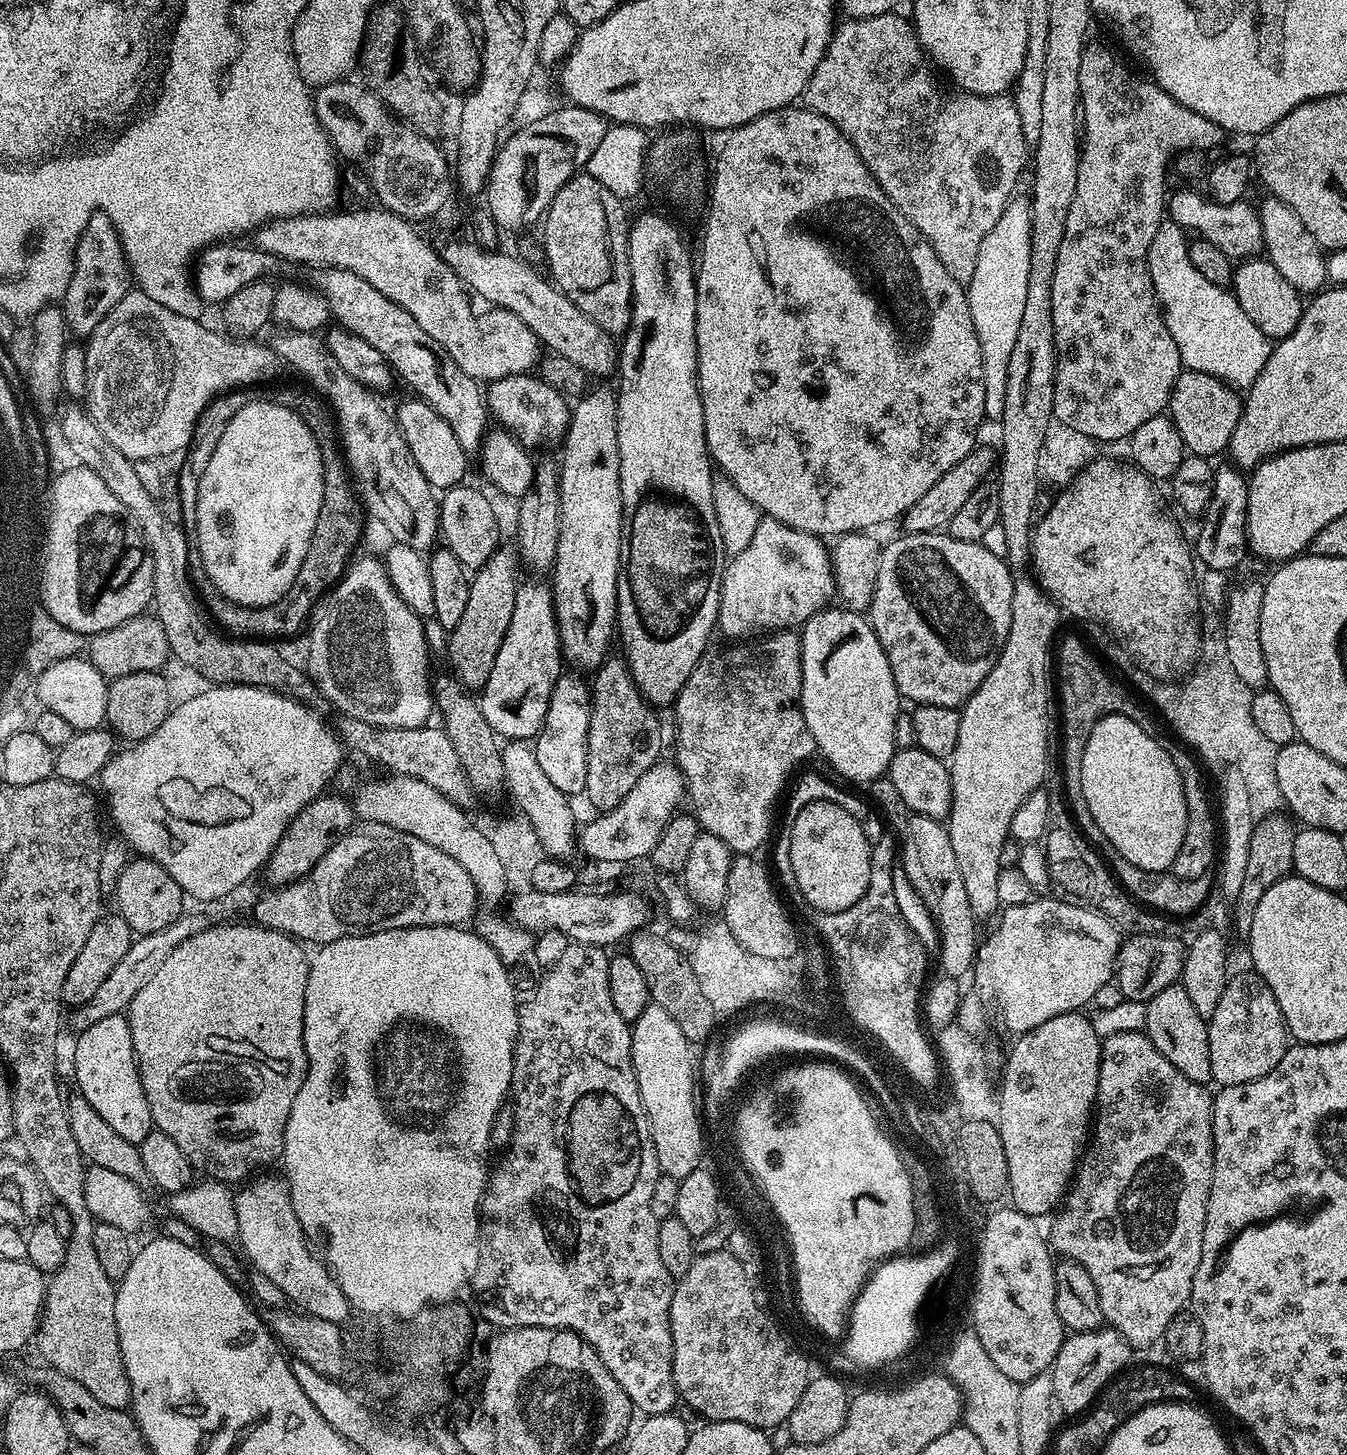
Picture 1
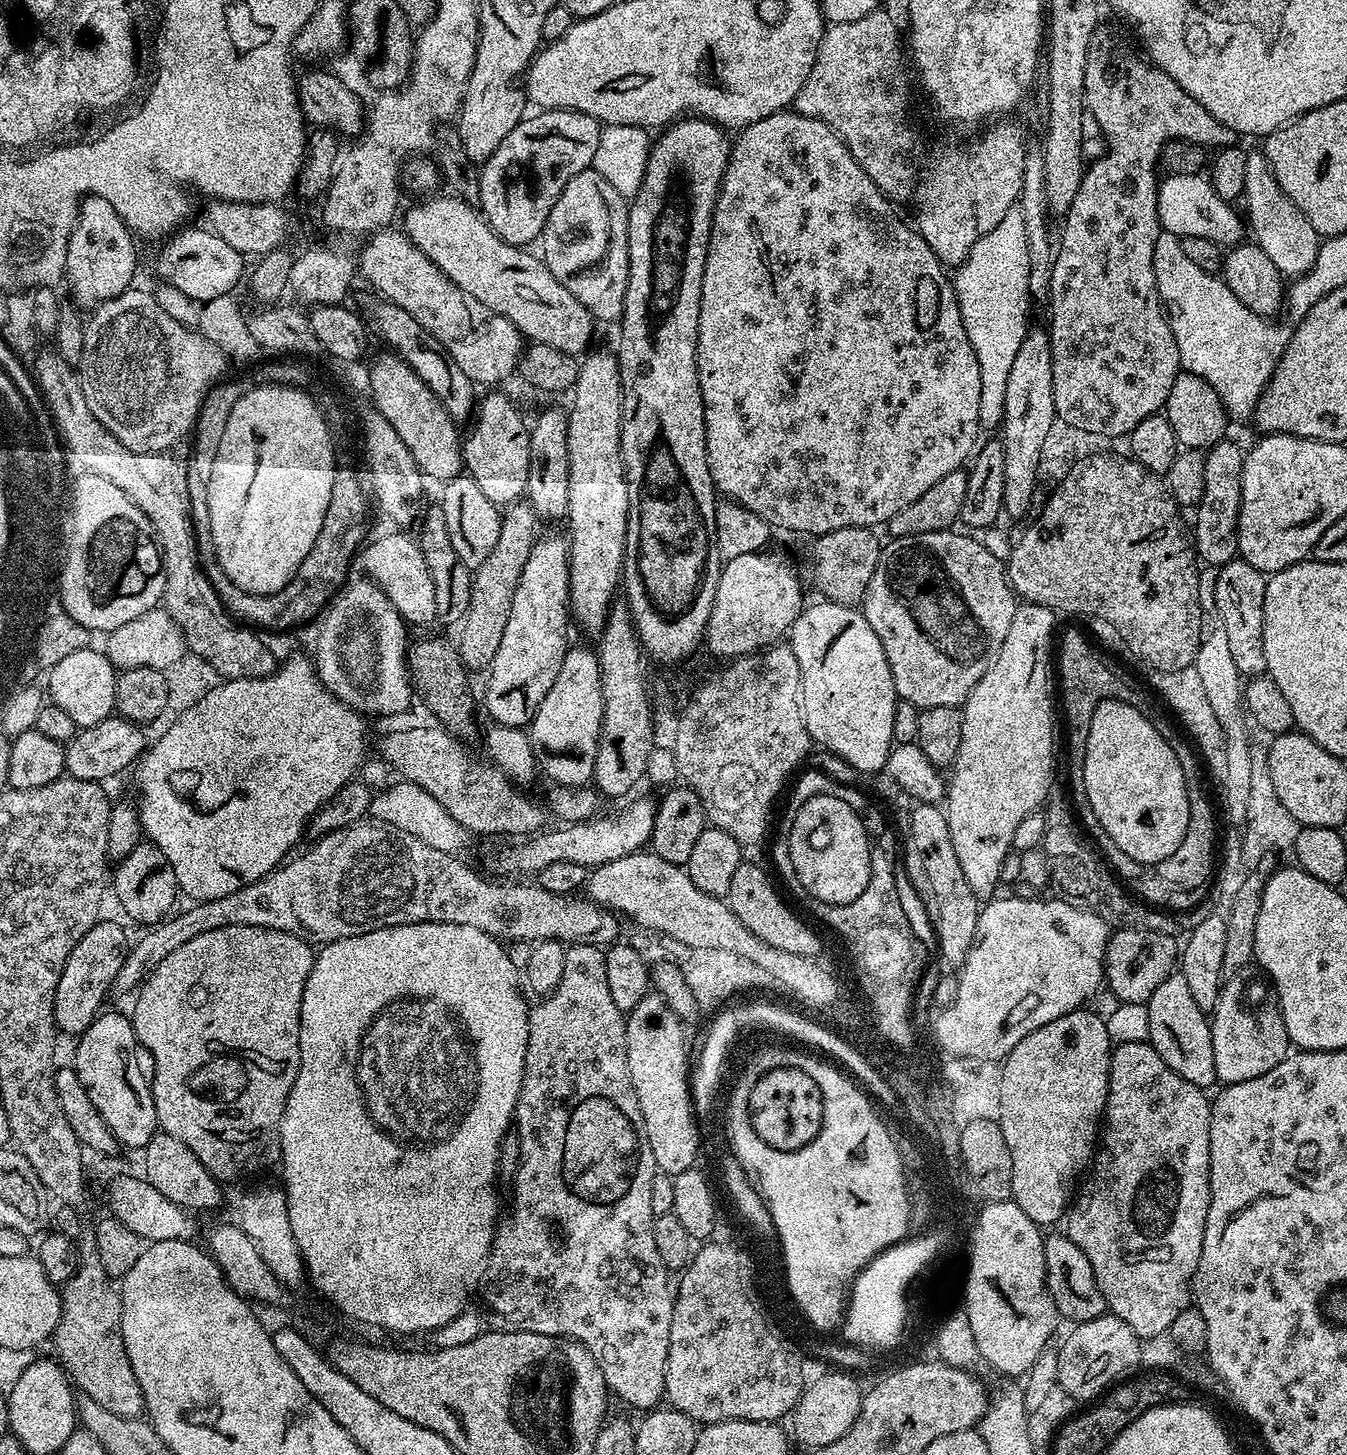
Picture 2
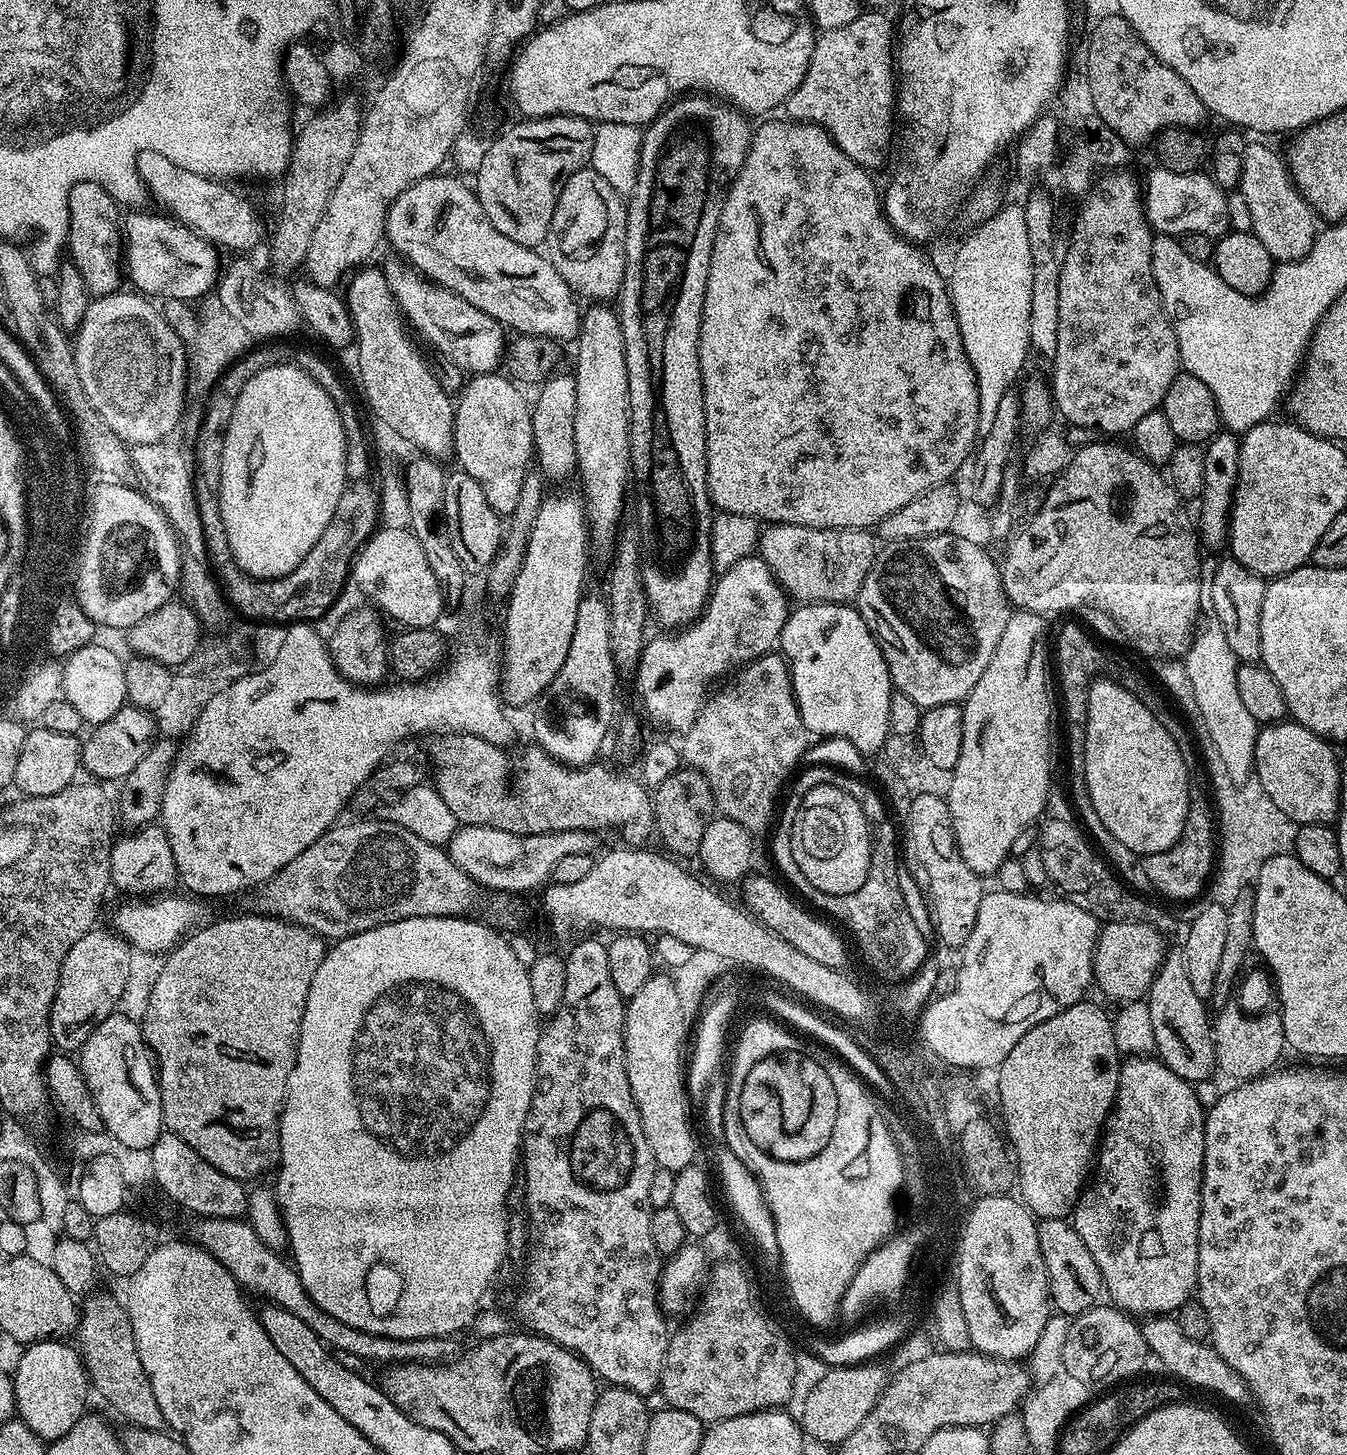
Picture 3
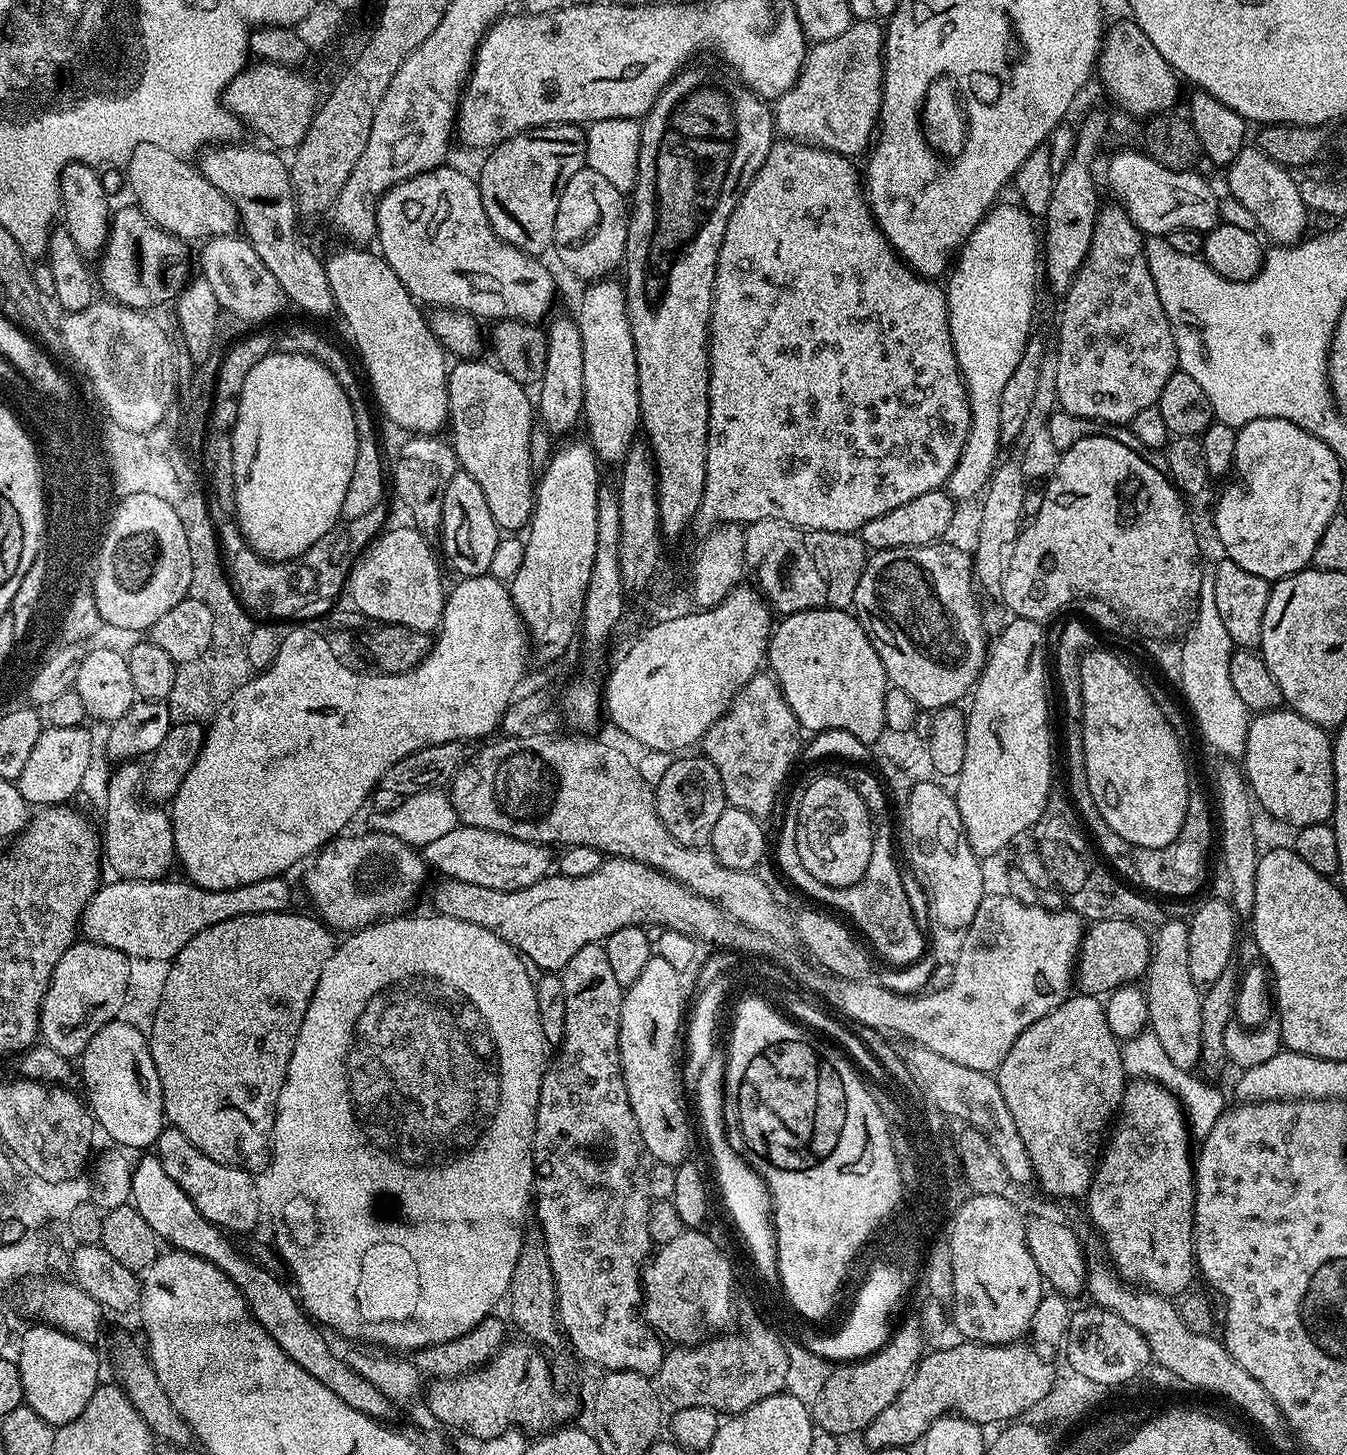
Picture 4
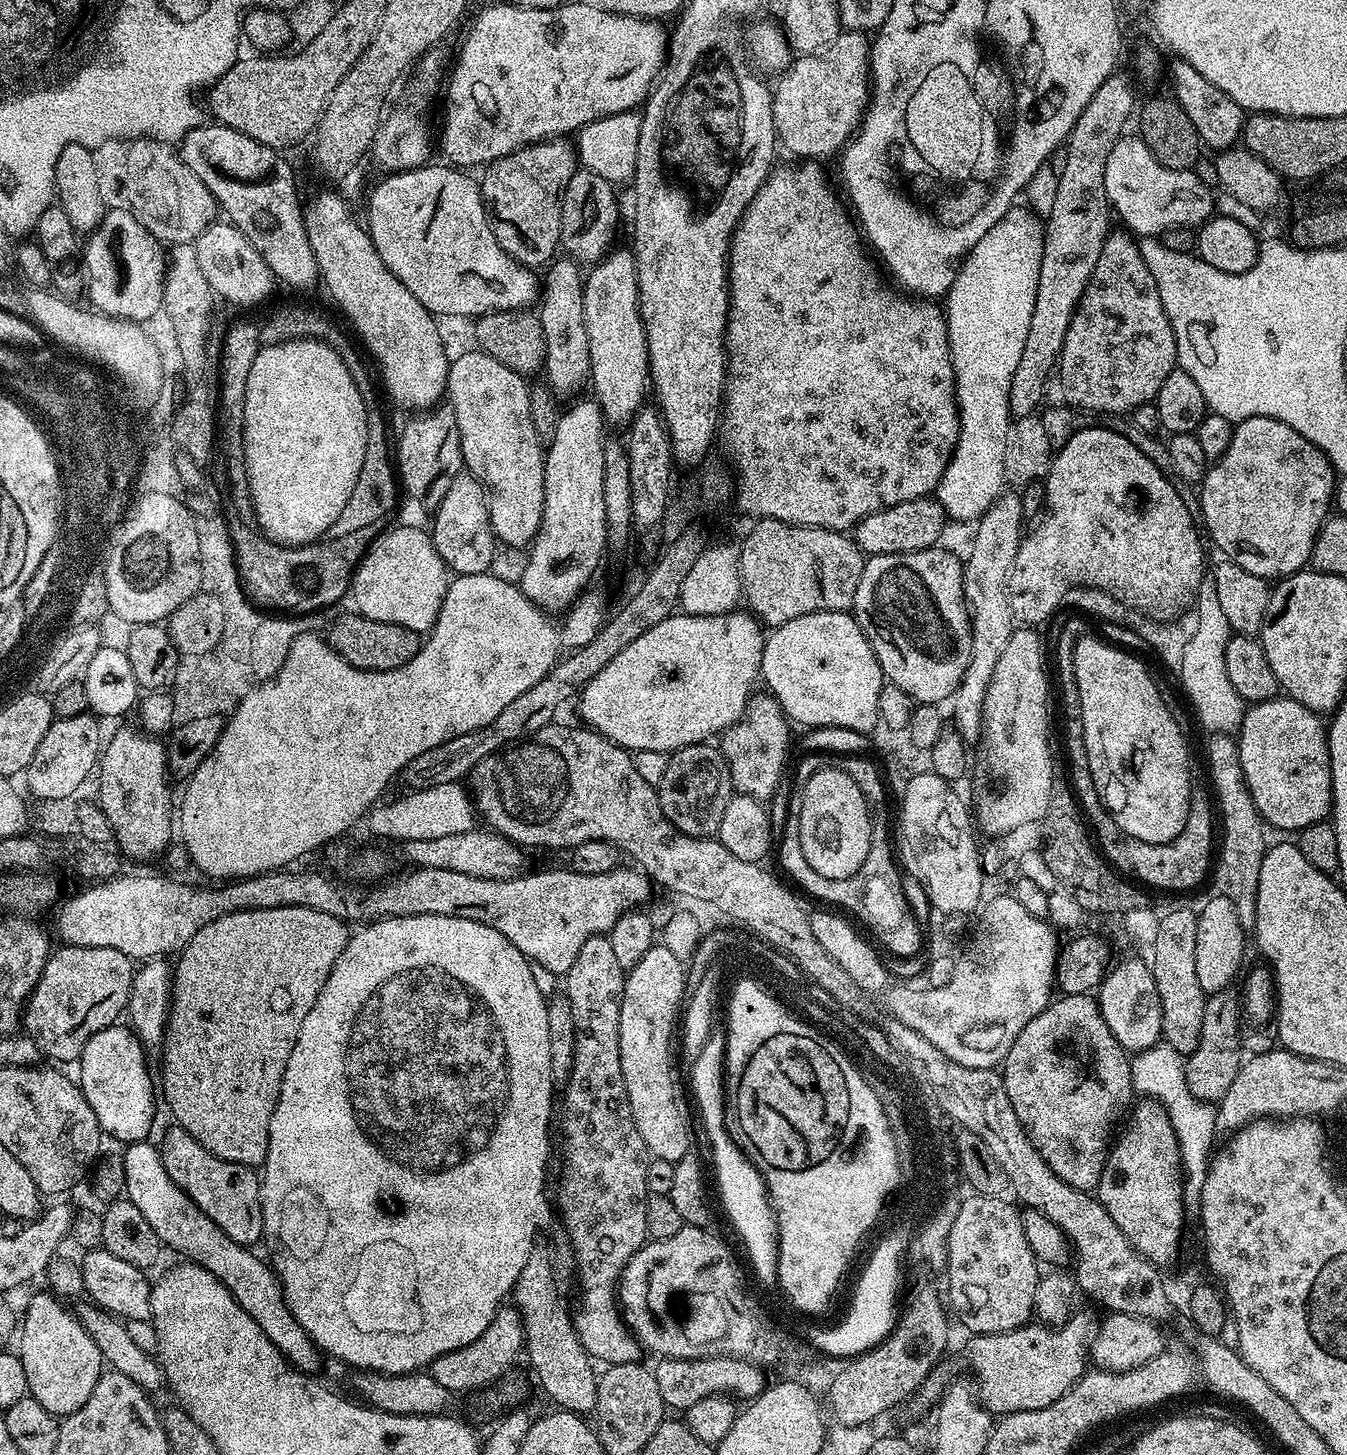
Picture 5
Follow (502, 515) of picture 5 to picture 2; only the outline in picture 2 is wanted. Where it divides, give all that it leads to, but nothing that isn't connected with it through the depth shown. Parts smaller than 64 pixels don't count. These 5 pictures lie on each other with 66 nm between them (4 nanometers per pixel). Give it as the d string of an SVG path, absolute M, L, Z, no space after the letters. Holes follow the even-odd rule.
M492 390L488 397L479 401L474 412L474 419L471 421L472 429L468 436L463 437L462 447L464 449L464 466L467 475L472 477L474 482L478 482L478 490L490 498L498 506L507 506L525 495L524 487L528 477L528 467L530 466L530 438L528 437L529 425L524 424L524 416L516 409L516 404L508 396Z

